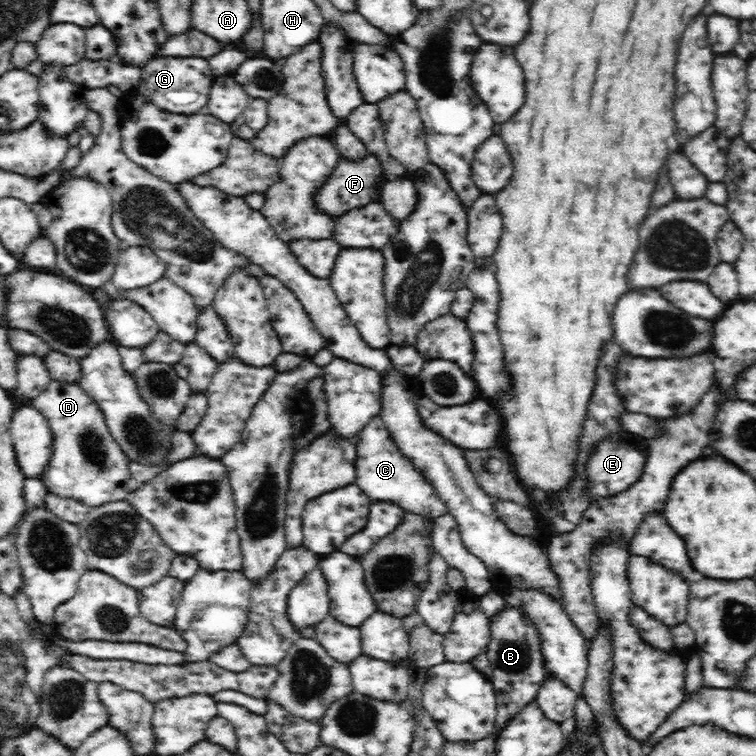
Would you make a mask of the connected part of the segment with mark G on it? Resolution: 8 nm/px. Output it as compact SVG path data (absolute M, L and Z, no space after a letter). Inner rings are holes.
M156 57L144 65L142 80L139 80L135 91L146 100L152 101L158 108L171 113L204 112L208 104L211 86L215 80L210 80L212 69L207 59L200 57ZM192 88L192 90L190 90ZM196 92L196 94L192 94Z

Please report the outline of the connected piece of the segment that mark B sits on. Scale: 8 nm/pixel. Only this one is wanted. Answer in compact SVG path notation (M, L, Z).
M505 605L505 609L489 621L492 642L486 656L492 668L490 682L494 687L497 703L497 716L491 735L496 737L528 704L534 702L540 687L549 676L541 654L540 637L522 611Z

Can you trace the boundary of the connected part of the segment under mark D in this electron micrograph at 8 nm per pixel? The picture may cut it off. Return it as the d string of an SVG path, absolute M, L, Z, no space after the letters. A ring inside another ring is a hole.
M51 379L44 390L30 400L30 404L34 404L34 408L46 417L52 429L50 468L46 468L44 480L41 480L47 493L56 493L90 507L124 500L128 496L129 458L111 435L99 404L87 395L78 382Z

